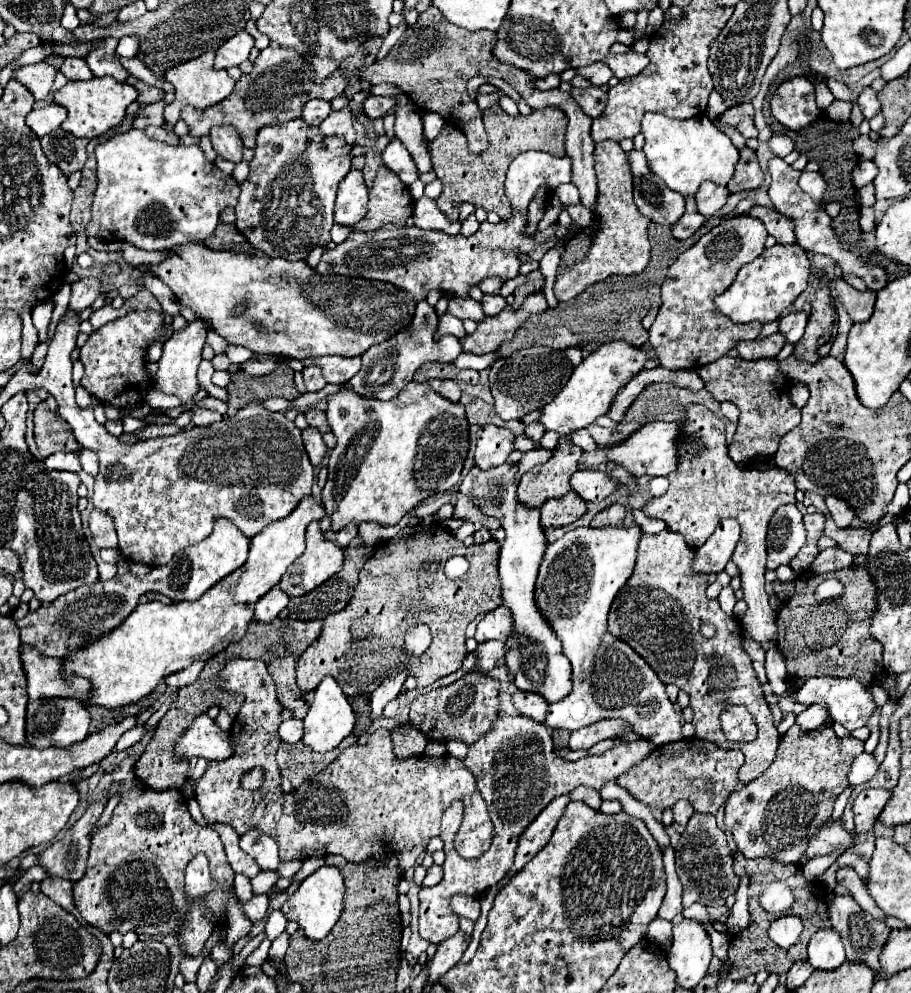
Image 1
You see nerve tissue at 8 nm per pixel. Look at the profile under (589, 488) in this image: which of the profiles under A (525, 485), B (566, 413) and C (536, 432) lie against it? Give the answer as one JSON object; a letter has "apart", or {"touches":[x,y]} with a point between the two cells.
{"A":{"touches":[570,477]},"B":"apart","C":"apart"}

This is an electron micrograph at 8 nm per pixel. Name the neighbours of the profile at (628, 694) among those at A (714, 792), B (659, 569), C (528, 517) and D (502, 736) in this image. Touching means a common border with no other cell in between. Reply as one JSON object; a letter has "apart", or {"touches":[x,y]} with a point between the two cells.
{"A":{"touches":[669,742]},"B":{"touches":[622,639]},"C":{"touches":[552,628]},"D":{"touches":[648,742]}}

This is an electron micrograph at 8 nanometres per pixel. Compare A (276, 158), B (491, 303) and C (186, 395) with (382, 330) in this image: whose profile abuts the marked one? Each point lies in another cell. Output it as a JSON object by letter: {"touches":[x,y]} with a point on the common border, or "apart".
{"A":{"touches":[284,258]},"B":"apart","C":{"touches":[203,321]}}

